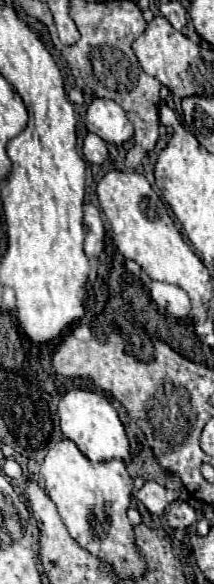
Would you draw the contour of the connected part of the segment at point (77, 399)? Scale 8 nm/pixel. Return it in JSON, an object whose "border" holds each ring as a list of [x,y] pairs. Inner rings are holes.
{"border":[[[71,390],[59,400],[59,418],[61,418],[61,432],[65,438],[73,440],[77,448],[91,460],[91,462],[107,462],[107,460],[131,460],[131,446],[125,432],[123,422],[119,420],[117,410],[105,398],[105,394],[89,392],[89,390]]]}

